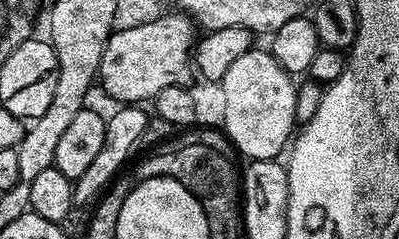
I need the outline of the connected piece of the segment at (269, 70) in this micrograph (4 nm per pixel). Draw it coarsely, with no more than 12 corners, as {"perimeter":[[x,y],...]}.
{"perimeter":[[270,50],[223,74],[236,152],[274,160],[292,142],[297,83]]}

